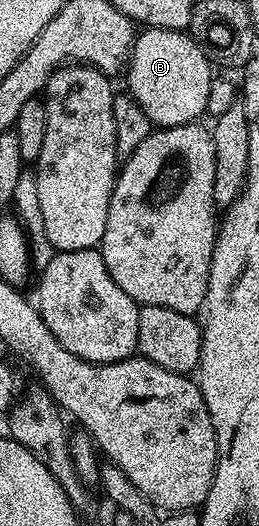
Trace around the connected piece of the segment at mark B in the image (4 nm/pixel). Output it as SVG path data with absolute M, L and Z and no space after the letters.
M146 28L144 31L138 32L136 34L135 40L133 42L133 51L129 55L129 64L127 66L127 74L129 73L129 86L127 86L127 92L130 97L136 99L139 104L143 107L143 111L147 111L147 115L153 120L154 126L157 127L175 127L176 125L187 125L198 120L197 116L202 116L205 113L205 108L207 107L207 94L211 91L211 83L213 82L215 76L215 70L209 66L210 58L207 56L205 58L205 53L200 44L188 32L178 31L175 29L150 29Z

